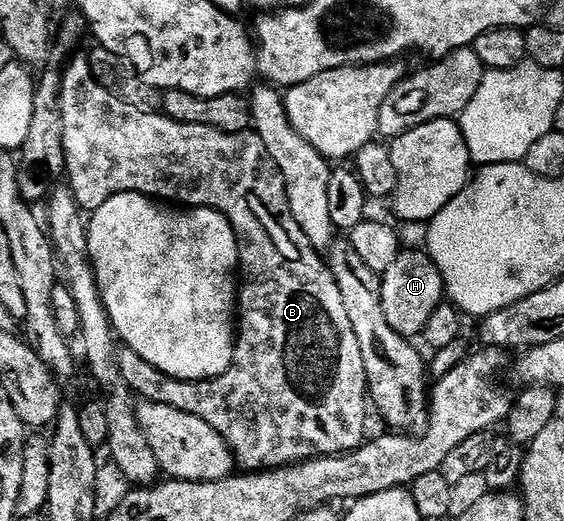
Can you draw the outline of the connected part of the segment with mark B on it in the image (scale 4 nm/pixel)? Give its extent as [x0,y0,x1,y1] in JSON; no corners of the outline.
[60,54,370,474]

